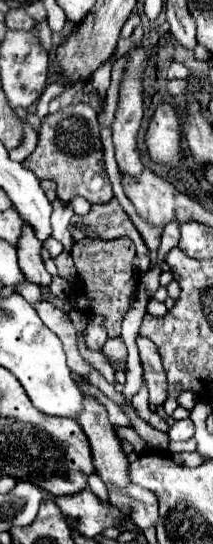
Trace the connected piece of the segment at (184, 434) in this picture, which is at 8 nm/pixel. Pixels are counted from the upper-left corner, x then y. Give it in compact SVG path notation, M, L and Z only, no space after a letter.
M185 418L185 420L173 422L173 426L171 426L171 430L169 430L169 438L171 438L173 442L181 442L181 440L193 438L193 432L195 432L195 426L193 426L191 418Z

